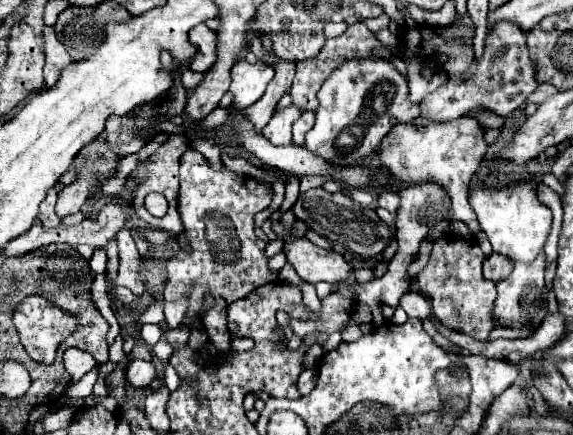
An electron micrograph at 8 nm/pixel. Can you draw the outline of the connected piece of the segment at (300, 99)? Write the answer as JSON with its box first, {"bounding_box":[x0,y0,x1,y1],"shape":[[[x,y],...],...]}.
{"bounding_box":[290,22,392,112],"shape":[[[356,22],[354,26],[348,26],[348,30],[346,30],[342,36],[332,38],[332,40],[326,40],[326,44],[324,44],[322,50],[318,52],[318,56],[296,62],[298,68],[296,68],[294,84],[292,84],[292,88],[290,88],[290,96],[292,96],[294,106],[298,106],[302,112],[304,112],[304,110],[316,112],[316,110],[318,110],[318,104],[320,104],[316,94],[318,94],[322,82],[334,72],[334,68],[338,68],[338,66],[342,66],[344,62],[354,60],[354,58],[376,58],[376,56],[372,54],[374,48],[384,48],[384,50],[388,50],[388,52],[392,54],[392,50],[390,50],[388,46],[384,46],[384,44],[376,38],[376,34],[368,30],[368,26],[366,26],[364,22]]]}

